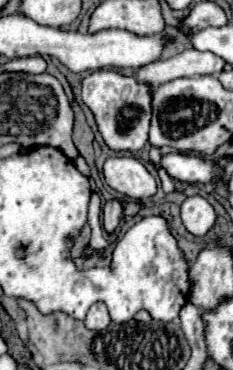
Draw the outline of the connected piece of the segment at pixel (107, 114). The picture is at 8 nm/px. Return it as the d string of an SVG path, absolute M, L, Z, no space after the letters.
M100 69L82 81L82 101L94 113L98 131L112 151L140 151L148 143L152 109L146 85L140 85L136 79L124 77L112 69Z

